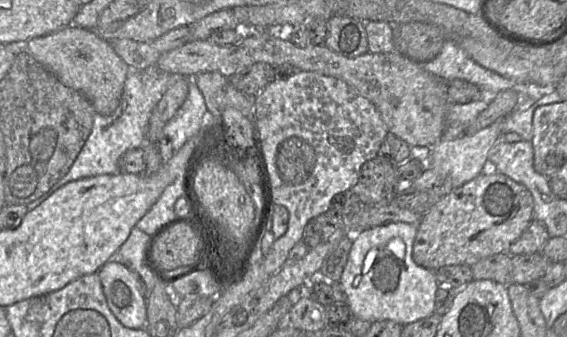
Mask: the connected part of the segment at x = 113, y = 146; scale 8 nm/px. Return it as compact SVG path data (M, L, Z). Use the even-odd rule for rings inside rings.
M151 66L144 70L129 69L118 108L108 116L95 113L91 132L68 173L42 197L25 205L26 210L29 212L35 209L55 191L69 182L94 176L121 173L118 166L120 156L130 149L145 145L152 110L160 101L165 91L181 77L183 75L166 73L156 66Z

